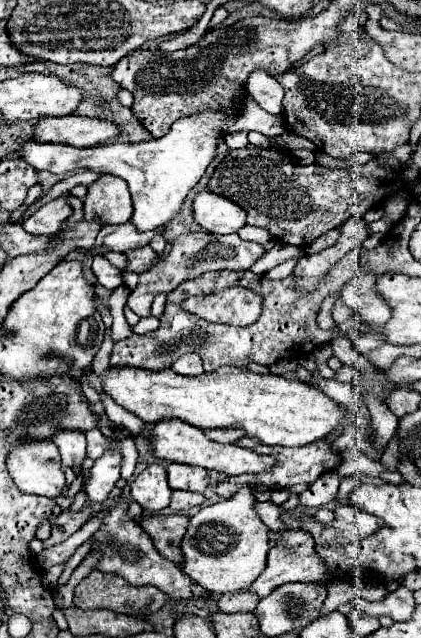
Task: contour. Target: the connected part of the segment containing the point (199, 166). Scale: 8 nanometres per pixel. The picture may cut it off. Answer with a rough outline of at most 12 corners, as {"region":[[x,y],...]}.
{"region":[[250,93],[146,143],[24,141],[38,171],[126,179],[138,231],[166,225],[238,131],[278,137]]}

